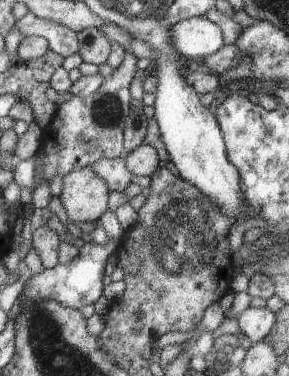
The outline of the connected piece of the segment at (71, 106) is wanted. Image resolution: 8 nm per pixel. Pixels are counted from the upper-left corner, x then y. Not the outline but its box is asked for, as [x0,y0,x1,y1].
[33,51,138,184]

